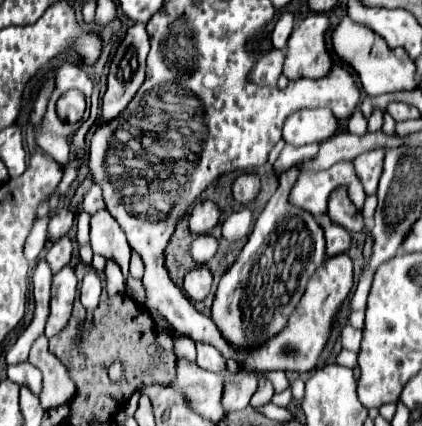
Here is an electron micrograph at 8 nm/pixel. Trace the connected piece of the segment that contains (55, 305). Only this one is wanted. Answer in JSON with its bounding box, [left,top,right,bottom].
[46,265,76,337]

